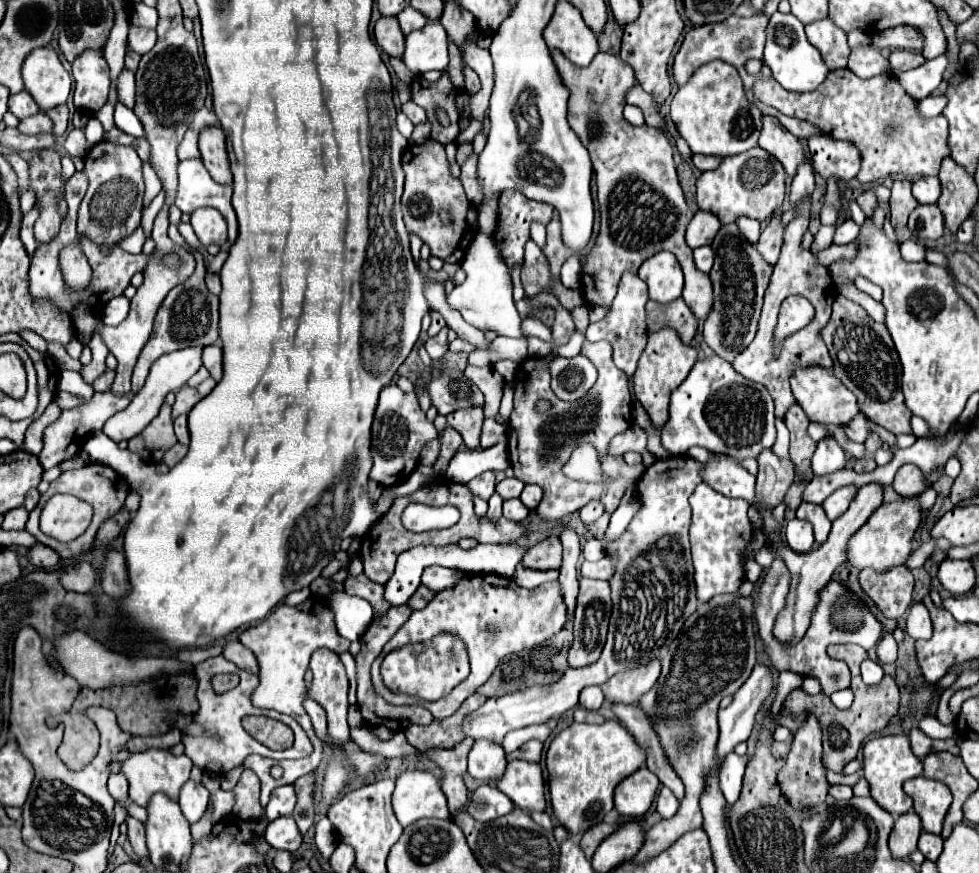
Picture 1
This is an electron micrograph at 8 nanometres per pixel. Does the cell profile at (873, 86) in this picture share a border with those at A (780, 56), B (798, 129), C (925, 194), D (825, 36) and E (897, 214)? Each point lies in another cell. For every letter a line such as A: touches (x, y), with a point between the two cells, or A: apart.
A: touches (797, 91)
B: touches (791, 116)
C: touches (925, 176)
D: touches (838, 68)
E: touches (903, 178)

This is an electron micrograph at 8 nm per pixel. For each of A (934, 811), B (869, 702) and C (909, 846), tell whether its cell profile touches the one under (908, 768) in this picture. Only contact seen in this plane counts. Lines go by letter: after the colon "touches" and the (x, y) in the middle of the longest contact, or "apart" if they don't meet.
A: touches (906, 793)
B: touches (870, 736)
C: touches (904, 813)

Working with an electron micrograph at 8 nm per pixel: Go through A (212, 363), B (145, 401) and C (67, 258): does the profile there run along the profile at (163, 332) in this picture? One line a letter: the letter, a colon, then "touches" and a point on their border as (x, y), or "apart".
A: touches (211, 343)
B: touches (158, 358)
C: apart

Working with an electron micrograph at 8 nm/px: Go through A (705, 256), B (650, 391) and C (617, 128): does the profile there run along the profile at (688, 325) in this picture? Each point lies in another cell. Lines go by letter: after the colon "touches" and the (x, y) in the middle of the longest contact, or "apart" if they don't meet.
A: apart
B: touches (674, 331)
C: touches (688, 308)

